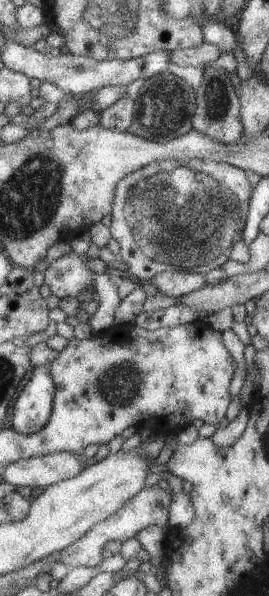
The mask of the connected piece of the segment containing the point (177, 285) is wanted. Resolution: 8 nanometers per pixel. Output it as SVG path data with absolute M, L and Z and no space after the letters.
M161 271L153 275L149 283L161 294L176 299L205 285L203 277L202 274L192 271Z

